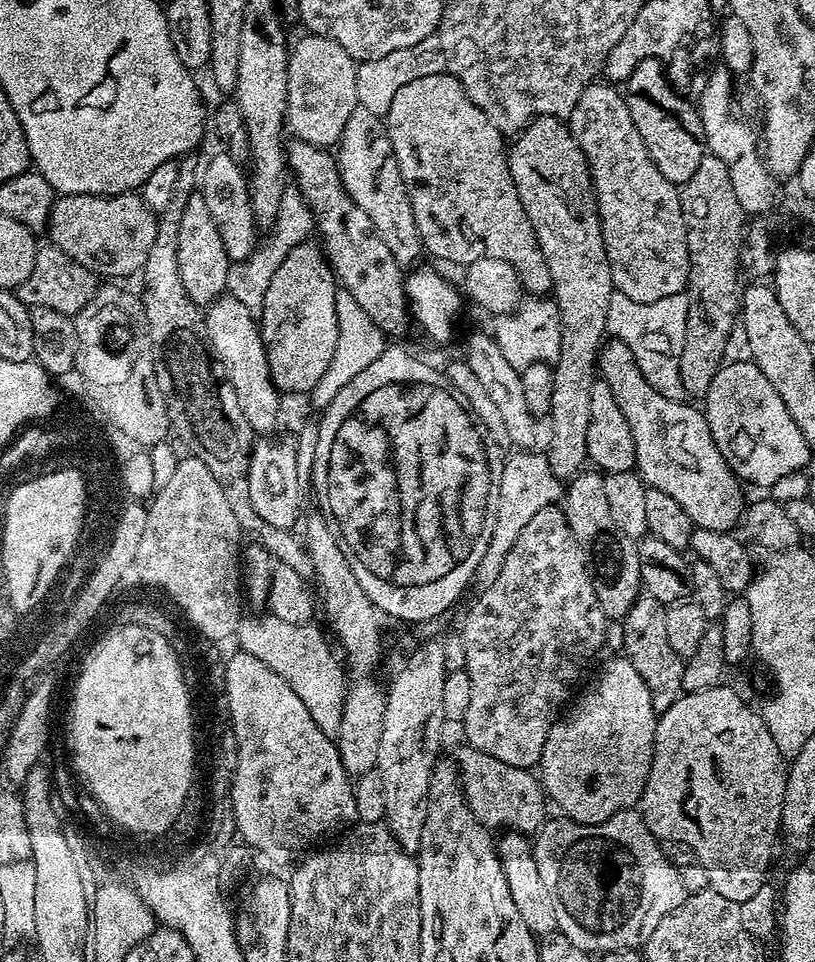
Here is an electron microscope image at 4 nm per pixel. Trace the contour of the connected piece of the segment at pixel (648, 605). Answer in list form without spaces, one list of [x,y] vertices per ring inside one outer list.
[[[647,594],[637,596],[630,610],[622,618],[624,624],[623,655],[638,670],[638,678],[650,690],[652,704],[657,713],[662,713],[681,695],[682,674],[684,673],[685,657],[674,654],[670,641],[666,639],[665,605]]]

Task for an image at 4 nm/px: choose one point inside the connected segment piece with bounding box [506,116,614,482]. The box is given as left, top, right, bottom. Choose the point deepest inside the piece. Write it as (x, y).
(554, 184)

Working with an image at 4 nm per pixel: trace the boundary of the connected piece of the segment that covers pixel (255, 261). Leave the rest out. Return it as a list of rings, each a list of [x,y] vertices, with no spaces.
[[[294,186],[285,187],[283,197],[278,204],[278,211],[271,228],[264,234],[264,242],[257,243],[250,255],[244,260],[231,261],[226,272],[225,293],[241,302],[252,315],[258,316],[262,310],[262,302],[265,300],[266,287],[270,284],[270,278],[274,271],[285,260],[286,254],[297,245],[305,243],[314,230],[312,213],[301,194]]]

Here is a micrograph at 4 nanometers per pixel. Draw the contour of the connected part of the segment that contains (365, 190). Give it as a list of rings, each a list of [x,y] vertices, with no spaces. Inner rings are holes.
[[[354,107],[345,120],[340,139],[334,145],[334,155],[340,184],[370,217],[370,222],[374,222],[374,230],[378,230],[378,238],[386,242],[390,254],[394,254],[394,258],[401,262],[418,259],[420,252],[422,256],[410,198],[404,189],[396,159],[392,156],[392,143],[382,127],[381,117],[370,114],[370,110],[365,108]]]

